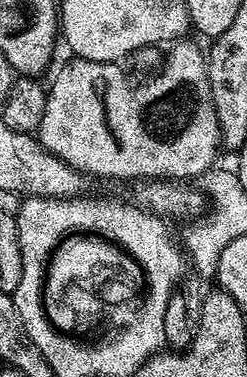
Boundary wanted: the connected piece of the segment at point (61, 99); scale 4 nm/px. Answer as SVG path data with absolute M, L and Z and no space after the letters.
M178 40L169 47L170 55L166 63L159 68L158 74L151 78L142 78L139 82L133 82L124 71L121 70L117 61L97 62L96 60L84 60L83 58L71 57L58 70L54 83L49 83L46 103L44 104L44 120L40 120L36 137L46 151L56 156L64 164L79 170L84 176L94 178L142 178L141 180L194 180L205 170L215 165L214 157L220 151L222 133L216 120L216 112L212 104L211 92L208 88L208 72L206 71L206 56L203 47L198 47L191 40Z

